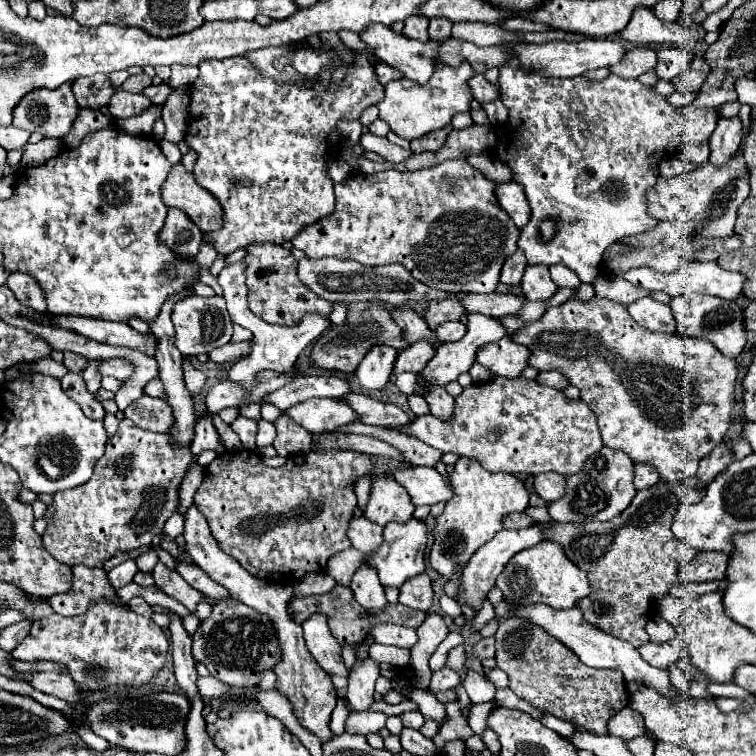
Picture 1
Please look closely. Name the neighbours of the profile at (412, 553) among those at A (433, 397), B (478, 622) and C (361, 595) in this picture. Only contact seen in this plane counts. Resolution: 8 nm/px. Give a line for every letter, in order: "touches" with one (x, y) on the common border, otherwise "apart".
A: apart
B: apart
C: touches (375, 574)

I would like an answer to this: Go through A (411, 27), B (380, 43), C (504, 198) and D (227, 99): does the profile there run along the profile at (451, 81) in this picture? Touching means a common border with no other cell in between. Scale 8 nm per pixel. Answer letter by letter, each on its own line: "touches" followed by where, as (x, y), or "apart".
A: apart
B: touches (416, 82)
C: apart
D: touches (382, 97)

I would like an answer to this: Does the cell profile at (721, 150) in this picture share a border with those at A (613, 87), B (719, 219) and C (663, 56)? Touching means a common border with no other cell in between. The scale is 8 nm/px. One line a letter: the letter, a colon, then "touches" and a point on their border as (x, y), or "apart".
A: touches (714, 129)
B: touches (724, 165)
C: apart

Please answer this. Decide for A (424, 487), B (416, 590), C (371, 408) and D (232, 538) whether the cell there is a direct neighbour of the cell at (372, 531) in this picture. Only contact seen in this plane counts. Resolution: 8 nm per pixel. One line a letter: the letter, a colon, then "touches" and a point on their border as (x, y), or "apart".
A: apart
B: apart
C: apart
D: touches (346, 532)

